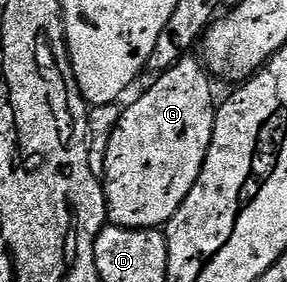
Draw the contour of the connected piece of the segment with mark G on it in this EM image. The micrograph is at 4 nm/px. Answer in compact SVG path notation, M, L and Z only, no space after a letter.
M182 57L174 66L159 73L155 82L130 107L127 105L123 109L120 124L116 124L112 140L108 140L108 156L104 160L104 176L100 181L106 191L107 219L115 226L133 230L165 227L172 216L176 216L180 204L184 204L188 192L192 192L192 184L196 184L200 176L214 131L216 101L210 87L211 75L205 65L194 58Z

